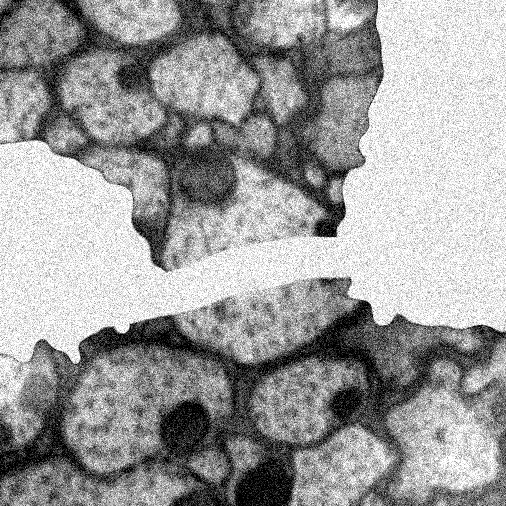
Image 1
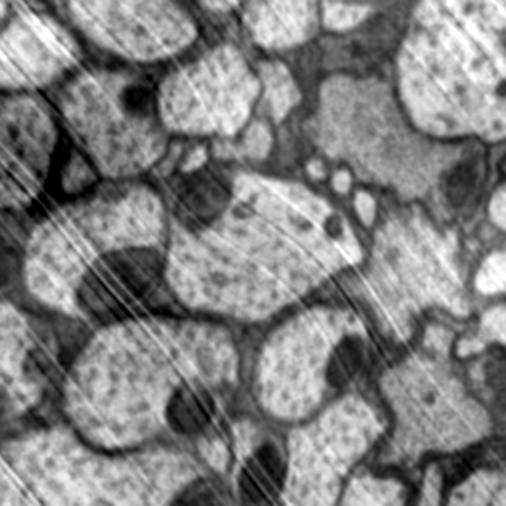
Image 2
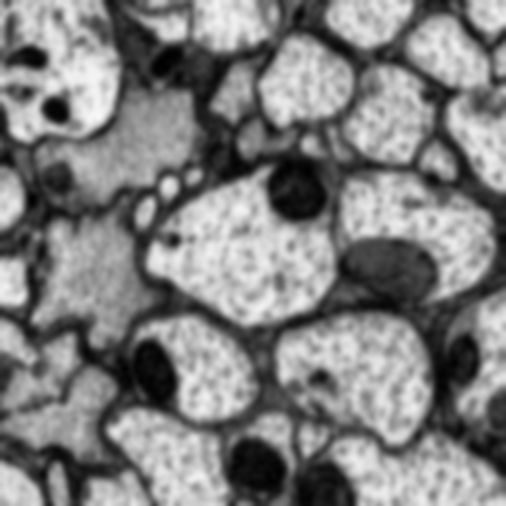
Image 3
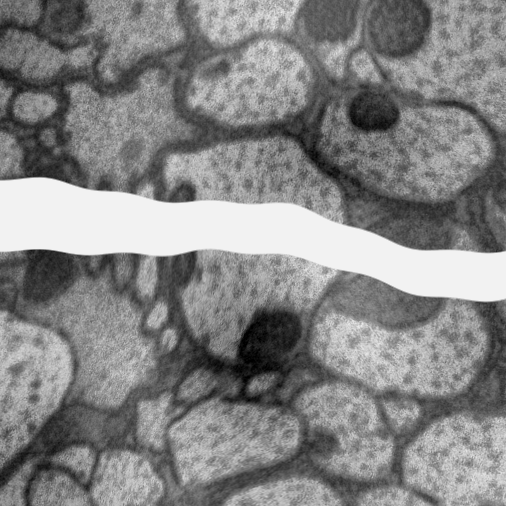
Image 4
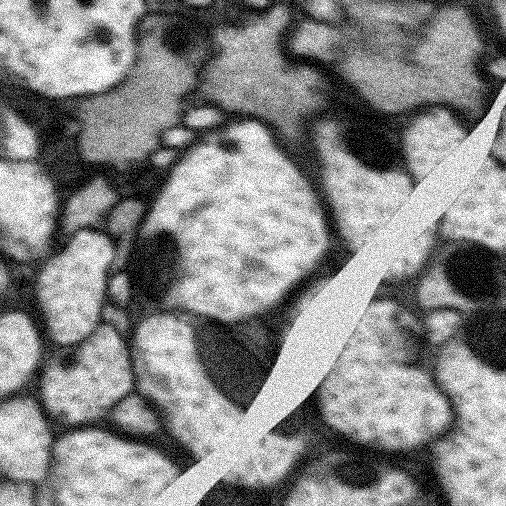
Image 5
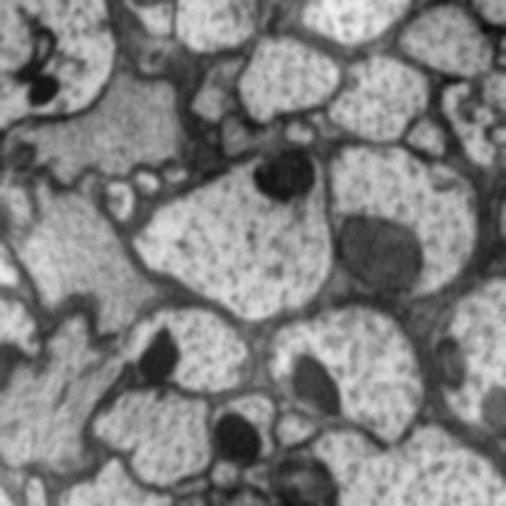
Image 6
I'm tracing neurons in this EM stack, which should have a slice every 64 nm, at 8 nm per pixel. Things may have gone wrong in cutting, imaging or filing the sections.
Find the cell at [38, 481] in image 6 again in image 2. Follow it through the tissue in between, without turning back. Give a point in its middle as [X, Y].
[431, 490]

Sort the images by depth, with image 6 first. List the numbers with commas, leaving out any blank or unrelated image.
6, 3, 5, 2, 1, 4

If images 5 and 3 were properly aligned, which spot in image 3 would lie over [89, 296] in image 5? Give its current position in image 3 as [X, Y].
[314, 104]

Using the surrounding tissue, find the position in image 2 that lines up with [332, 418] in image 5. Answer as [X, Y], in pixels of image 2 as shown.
[102, 335]

